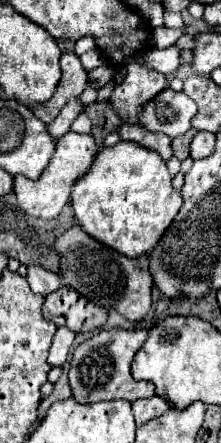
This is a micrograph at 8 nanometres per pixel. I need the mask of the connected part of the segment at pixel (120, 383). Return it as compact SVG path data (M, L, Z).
M110 328L110 330L100 330L92 338L84 340L74 356L72 356L72 366L70 366L70 388L72 396L80 404L90 404L90 402L100 402L100 400L128 400L134 402L138 398L150 398L154 396L154 384L152 382L138 382L130 374L130 364L138 348L146 342L148 338L148 328L140 330L124 330L124 328Z

